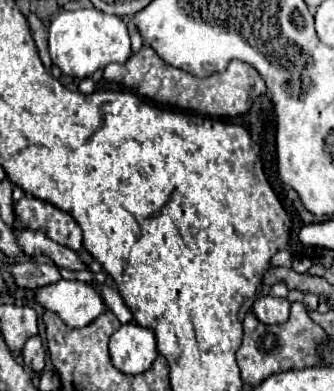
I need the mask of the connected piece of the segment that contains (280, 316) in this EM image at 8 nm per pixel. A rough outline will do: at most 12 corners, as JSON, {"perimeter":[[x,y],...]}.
{"perimeter":[[266,295],[252,311],[266,325],[284,323],[290,315],[286,299]]}

